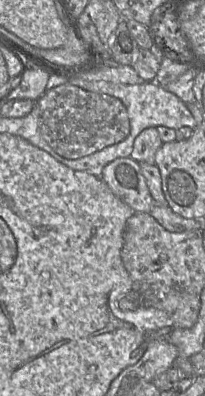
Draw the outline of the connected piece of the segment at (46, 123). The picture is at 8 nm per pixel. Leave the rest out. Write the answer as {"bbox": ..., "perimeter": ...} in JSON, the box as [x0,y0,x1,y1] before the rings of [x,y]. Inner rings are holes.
{"bbox":[38,84,130,159],"perimeter":[[[71,84],[58,85],[38,99],[40,132],[62,157],[79,159],[119,143],[130,133],[127,109],[116,97],[86,91]]]}

